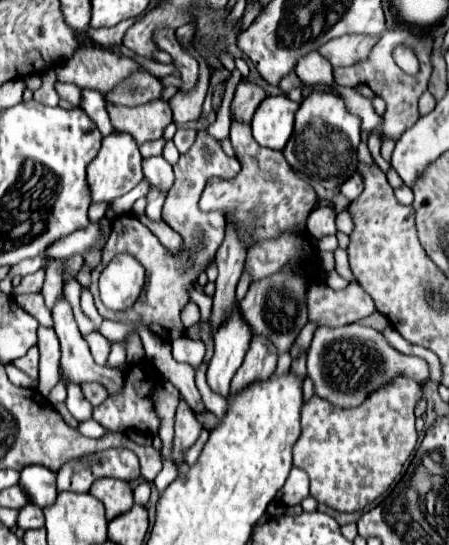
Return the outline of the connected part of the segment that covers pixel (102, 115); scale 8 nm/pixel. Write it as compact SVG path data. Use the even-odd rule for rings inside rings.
M82 90L82 102L80 102L80 108L88 114L88 118L98 124L98 130L108 136L114 128L110 124L110 118L108 118L108 110L106 110L106 102L104 102L104 96L96 90Z

